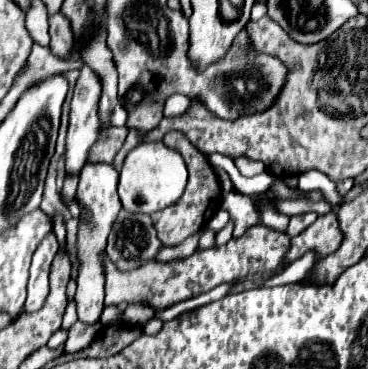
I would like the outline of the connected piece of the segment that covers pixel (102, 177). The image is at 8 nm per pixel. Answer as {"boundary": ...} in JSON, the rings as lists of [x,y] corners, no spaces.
{"boundary":[[[87,163],[79,175],[79,187],[77,187],[77,199],[83,203],[87,219],[79,221],[79,233],[77,233],[77,259],[79,259],[79,271],[77,271],[77,315],[85,323],[97,323],[99,315],[103,311],[103,293],[105,293],[105,247],[109,231],[123,209],[121,199],[117,195],[117,181],[119,173],[113,167],[113,163]]]}

